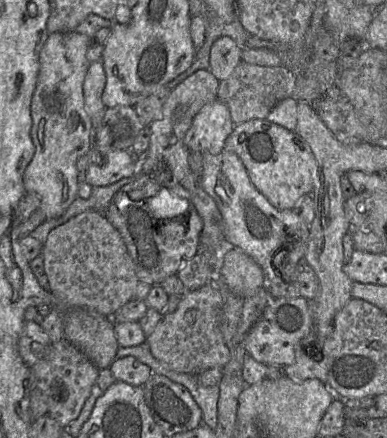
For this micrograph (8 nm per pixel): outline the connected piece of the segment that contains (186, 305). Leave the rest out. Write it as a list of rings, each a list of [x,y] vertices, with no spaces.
[[[214,282],[188,290],[176,310],[163,314],[153,332],[146,337],[152,355],[165,367],[182,373],[198,374],[213,367],[224,367],[231,359],[231,352],[218,327],[222,304],[221,292]]]

